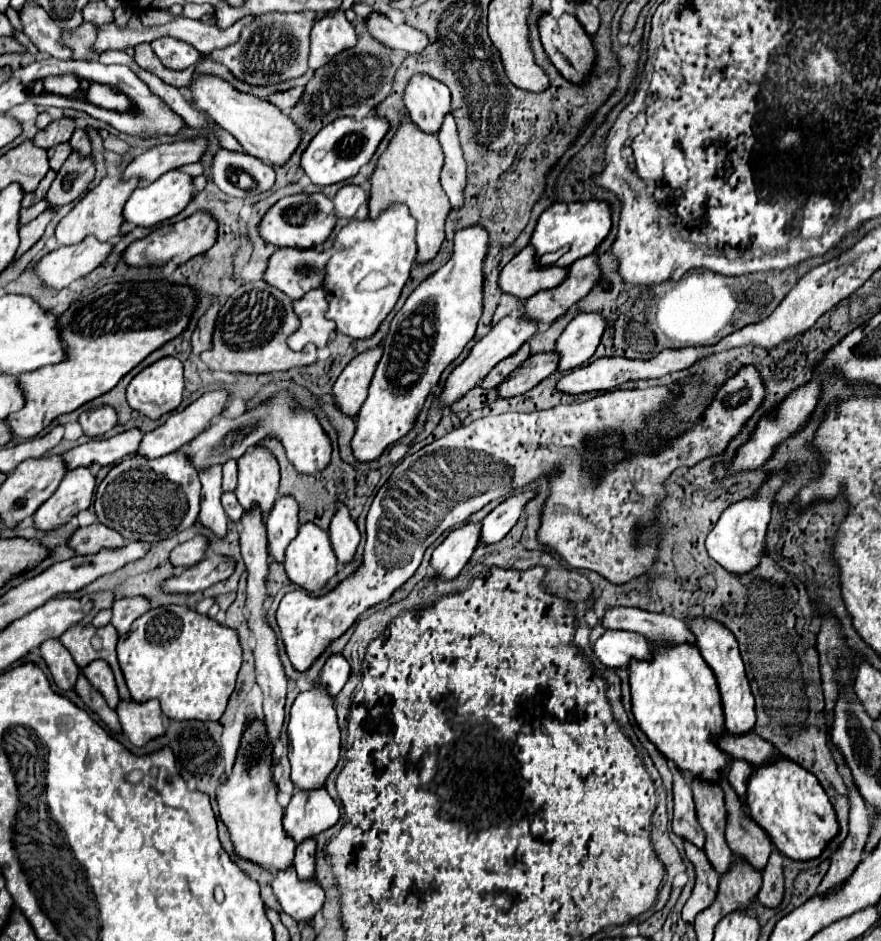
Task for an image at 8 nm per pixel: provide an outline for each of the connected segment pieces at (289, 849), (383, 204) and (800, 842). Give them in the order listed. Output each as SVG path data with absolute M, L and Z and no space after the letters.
M250 721L242 733L234 767L224 775L224 781L220 781L220 789L216 789L216 801L220 819L230 831L236 853L244 859L260 863L270 871L280 871L292 865L296 843L288 837L288 833L284 833L284 807L276 799L278 789L272 777L272 749L274 745L268 741L264 721Z
M404 113L396 135L392 137L388 149L378 157L376 169L370 177L370 217L376 217L376 213L386 209L390 203L406 203L410 215L418 221L418 263L430 261L444 241L444 219L450 211L450 201L440 185L442 161L444 155L440 143L436 141L436 135L428 135L422 129L416 129L416 123L408 117L408 113Z
M782 755L754 769L748 777L744 799L750 817L764 827L778 851L790 859L806 861L818 857L826 843L838 833L836 813L818 779Z

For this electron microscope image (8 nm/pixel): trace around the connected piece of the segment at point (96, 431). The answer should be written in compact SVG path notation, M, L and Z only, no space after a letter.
M100 405L98 409L84 411L78 421L80 421L80 425L88 437L100 437L106 431L110 431L118 419L116 419L116 411L112 407Z

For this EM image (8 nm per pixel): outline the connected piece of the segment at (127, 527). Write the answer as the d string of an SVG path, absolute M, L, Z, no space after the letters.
M184 449L148 461L130 457L114 465L98 485L96 515L100 523L118 531L122 537L174 537L188 529L200 511L200 481Z

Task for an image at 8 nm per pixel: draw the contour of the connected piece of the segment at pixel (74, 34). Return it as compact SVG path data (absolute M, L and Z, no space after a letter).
M82 23L76 29L62 29L62 41L72 49L72 59L80 61L98 61L102 53L94 49L94 41L100 27L94 23Z

